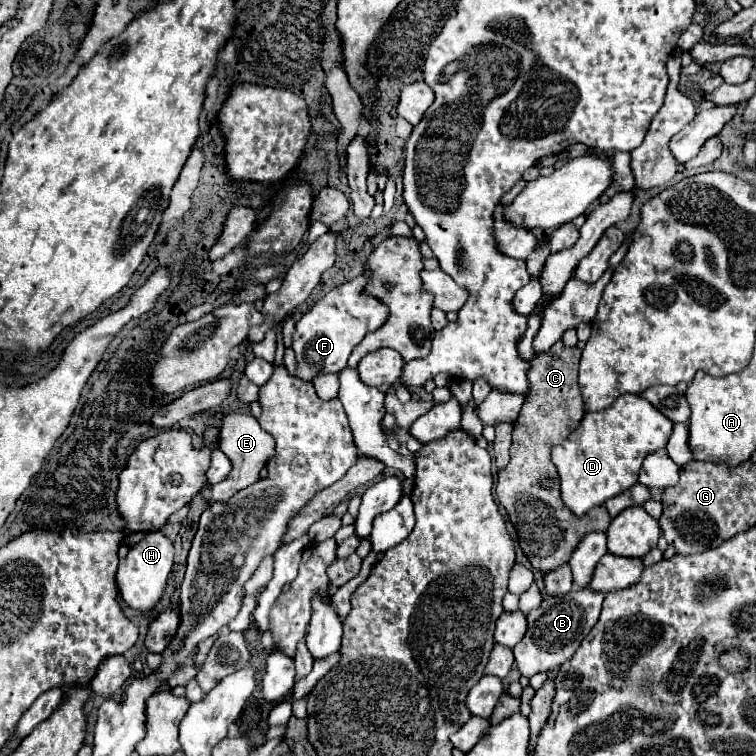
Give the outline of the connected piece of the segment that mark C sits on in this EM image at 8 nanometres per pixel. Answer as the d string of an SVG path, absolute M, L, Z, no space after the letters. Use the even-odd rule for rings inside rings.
M562 342L554 344L552 352L544 352L542 356L534 356L530 360L532 368L530 368L530 396L526 398L522 412L518 416L518 420L514 422L514 432L512 432L512 446L510 446L510 464L498 472L498 482L496 482L496 494L500 504L506 508L510 522L514 524L516 532L518 532L518 540L520 540L520 548L524 550L526 558L530 560L530 564L540 570L540 572L552 572L556 568L560 568L562 564L566 564L572 556L572 552L576 550L576 546L580 544L580 540L590 534L590 532L606 532L612 518L608 514L606 508L594 508L594 512L590 512L590 516L578 520L578 516L574 516L560 500L560 480L556 474L556 466L550 460L550 452L556 444L562 444L568 434L580 424L580 420L584 418L584 402L578 390L578 364L580 364L580 354L582 350L578 346L568 348Z

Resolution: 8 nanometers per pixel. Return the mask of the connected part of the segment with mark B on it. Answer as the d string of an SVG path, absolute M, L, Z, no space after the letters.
M572 590L564 596L548 596L544 598L542 606L528 614L528 632L526 636L514 646L514 658L518 672L526 678L532 678L538 672L548 672L560 668L566 660L574 656L580 646L580 640L592 630L600 616L604 594L586 590Z

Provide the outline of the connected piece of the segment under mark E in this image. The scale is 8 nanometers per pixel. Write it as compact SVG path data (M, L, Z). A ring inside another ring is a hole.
M228 412L224 418L224 424L220 428L218 444L220 444L220 450L232 460L234 468L224 482L210 486L210 492L212 492L210 502L230 500L238 490L254 484L260 478L260 470L264 468L266 460L270 456L274 456L274 438L258 424L258 420L250 412Z

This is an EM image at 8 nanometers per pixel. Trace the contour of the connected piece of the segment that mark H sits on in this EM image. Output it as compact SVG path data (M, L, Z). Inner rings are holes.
M160 530L128 534L120 544L120 566L116 574L116 584L124 602L132 610L150 614L162 600L172 566L174 566L174 546Z

